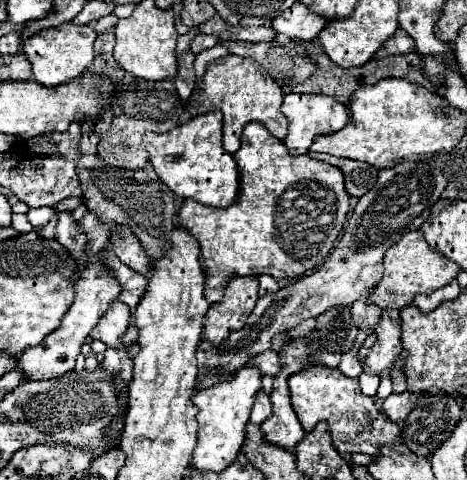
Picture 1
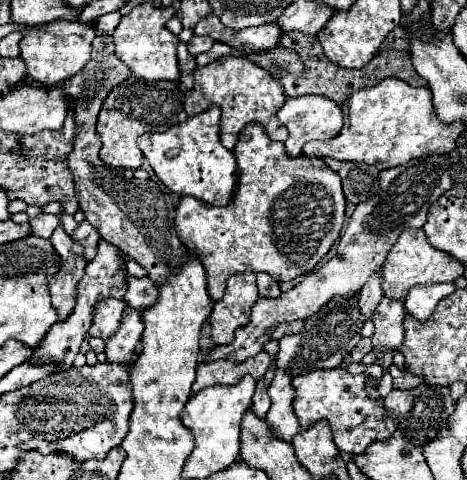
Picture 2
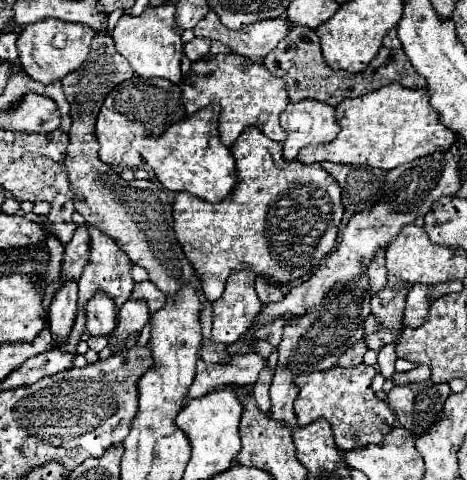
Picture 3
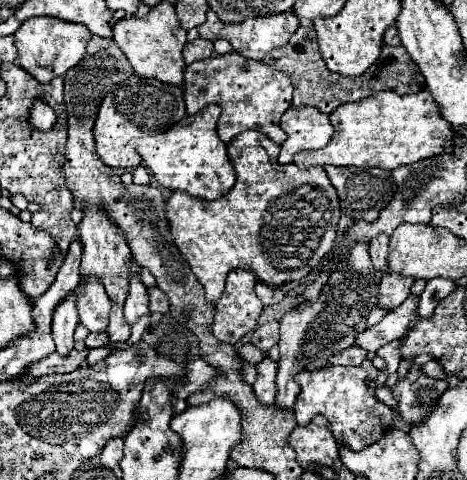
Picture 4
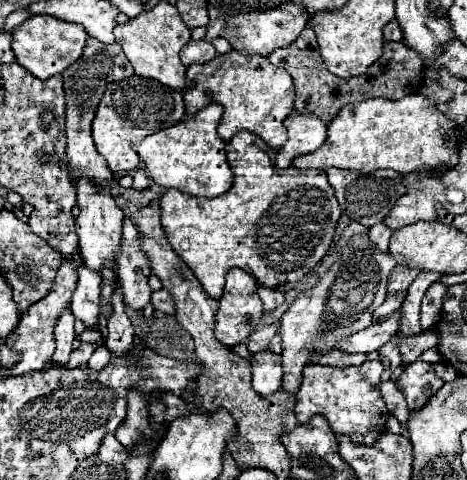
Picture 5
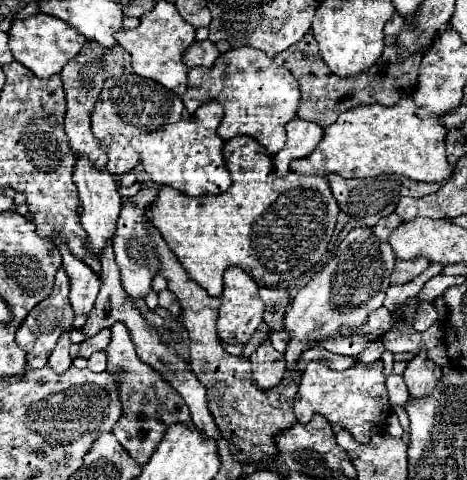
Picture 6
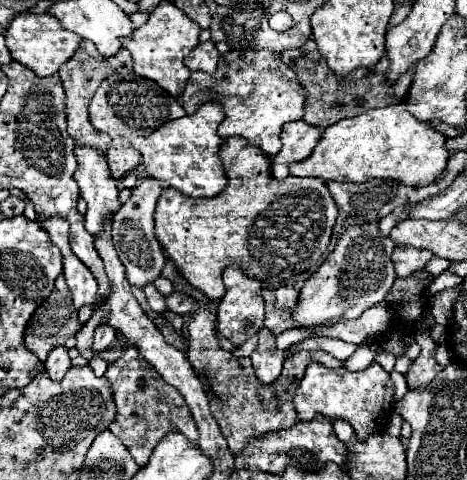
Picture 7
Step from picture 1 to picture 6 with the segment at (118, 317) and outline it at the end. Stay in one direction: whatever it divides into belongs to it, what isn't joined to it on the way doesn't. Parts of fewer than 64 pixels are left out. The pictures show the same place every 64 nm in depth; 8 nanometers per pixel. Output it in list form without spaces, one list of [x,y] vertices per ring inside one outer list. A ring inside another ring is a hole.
[[[54,234],[52,240],[62,254],[62,268],[68,272],[68,278],[70,278],[70,302],[72,302],[74,314],[90,316],[92,304],[96,302],[96,292],[100,290],[100,278],[80,258],[72,256],[66,242],[58,234]]]

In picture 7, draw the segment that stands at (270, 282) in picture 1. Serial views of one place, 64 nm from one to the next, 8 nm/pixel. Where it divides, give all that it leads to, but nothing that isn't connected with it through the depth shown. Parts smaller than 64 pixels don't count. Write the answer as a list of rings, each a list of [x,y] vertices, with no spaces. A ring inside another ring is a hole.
[[[284,284],[280,288],[264,290],[264,302],[266,302],[266,320],[264,326],[274,332],[282,334],[292,326],[292,314],[296,310],[298,302],[298,290],[292,284]]]

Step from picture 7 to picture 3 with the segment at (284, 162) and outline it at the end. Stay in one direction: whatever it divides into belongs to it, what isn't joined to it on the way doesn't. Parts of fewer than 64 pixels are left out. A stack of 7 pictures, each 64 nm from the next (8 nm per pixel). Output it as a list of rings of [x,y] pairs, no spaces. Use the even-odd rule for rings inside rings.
[[[314,100],[290,102],[280,116],[280,126],[288,134],[282,152],[284,160],[294,160],[304,146],[328,144],[340,130],[334,108]]]

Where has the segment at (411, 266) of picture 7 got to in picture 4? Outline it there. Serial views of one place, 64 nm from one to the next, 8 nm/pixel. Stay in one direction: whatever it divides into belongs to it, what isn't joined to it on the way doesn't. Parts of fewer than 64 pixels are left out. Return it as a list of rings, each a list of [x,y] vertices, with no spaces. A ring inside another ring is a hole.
[[[388,272],[382,278],[382,284],[380,284],[380,300],[378,300],[378,306],[384,306],[388,310],[394,310],[396,306],[400,306],[408,298],[408,294],[410,294],[412,282],[414,282],[412,276]]]

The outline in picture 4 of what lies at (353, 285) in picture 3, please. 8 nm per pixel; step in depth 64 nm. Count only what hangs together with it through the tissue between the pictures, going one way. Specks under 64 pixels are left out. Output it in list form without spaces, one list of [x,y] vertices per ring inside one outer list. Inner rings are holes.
[[[354,244],[348,252],[348,264],[338,266],[326,286],[322,288],[316,302],[300,302],[296,308],[284,314],[280,320],[280,370],[278,370],[278,394],[276,404],[280,408],[292,408],[300,392],[296,374],[302,370],[316,370],[328,364],[328,358],[354,344],[358,332],[368,328],[366,320],[372,308],[378,304],[378,288],[382,280],[382,270],[372,264],[368,244]]]

